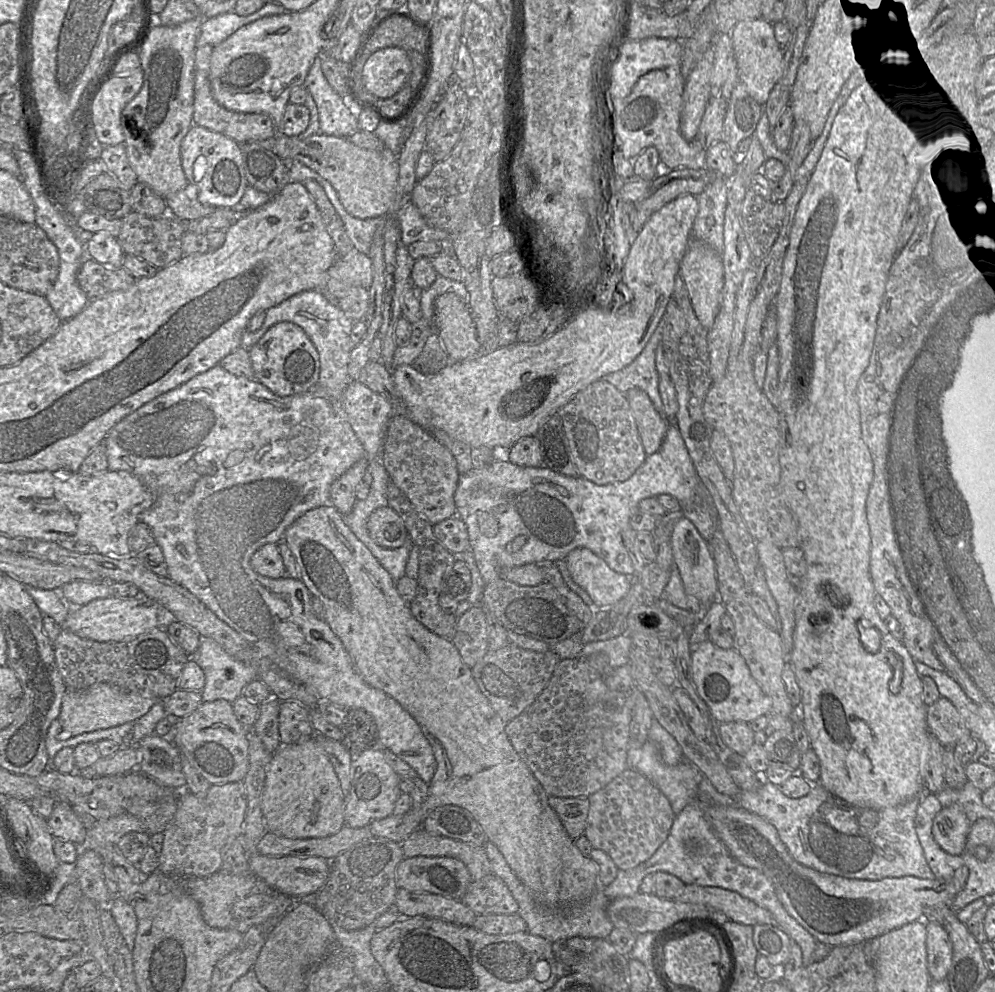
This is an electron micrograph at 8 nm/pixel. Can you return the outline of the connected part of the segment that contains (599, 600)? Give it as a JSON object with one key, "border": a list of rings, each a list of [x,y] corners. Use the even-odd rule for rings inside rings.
{"border":[[[576,548],[566,556],[565,561],[573,581],[588,593],[600,609],[618,603],[631,589],[632,576],[615,572],[589,549]]]}

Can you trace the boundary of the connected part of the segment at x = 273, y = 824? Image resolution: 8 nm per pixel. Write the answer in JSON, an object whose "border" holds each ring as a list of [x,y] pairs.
{"border":[[[315,736],[294,744],[281,744],[272,755],[266,770],[262,792],[262,812],[265,825],[267,830],[290,839],[320,838],[333,835],[345,825],[346,797],[333,764]]]}

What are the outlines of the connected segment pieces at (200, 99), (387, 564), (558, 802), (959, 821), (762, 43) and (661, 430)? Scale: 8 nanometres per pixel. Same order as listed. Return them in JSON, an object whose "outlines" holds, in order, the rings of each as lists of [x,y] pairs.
{"outlines":[[[[206,44],[196,48],[194,60],[193,124],[221,133],[239,144],[263,141],[276,135],[270,116],[263,113],[241,113],[221,106],[213,97],[209,81],[210,58],[214,46]]],[[[369,534],[367,540],[369,541],[368,545],[366,545],[367,548],[389,572],[395,581],[406,575],[406,565],[411,548],[414,546],[409,535],[403,546],[394,549],[379,546],[371,539]]],[[[549,796],[548,804],[558,815],[571,839],[576,840],[584,835],[590,809],[587,798]]],[[[958,804],[943,807],[935,816],[932,834],[936,843],[951,855],[965,852],[971,823]]],[[[763,18],[737,22],[730,32],[732,46],[739,69],[739,81],[745,84],[749,94],[765,106],[774,86],[784,75],[784,49],[775,38],[774,23]]],[[[632,388],[626,394],[645,452],[656,453],[663,444],[670,427],[670,422],[657,411],[646,392]]]]}

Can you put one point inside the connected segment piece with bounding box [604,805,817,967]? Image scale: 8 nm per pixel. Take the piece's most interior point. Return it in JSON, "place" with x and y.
{"place":[692,852]}

